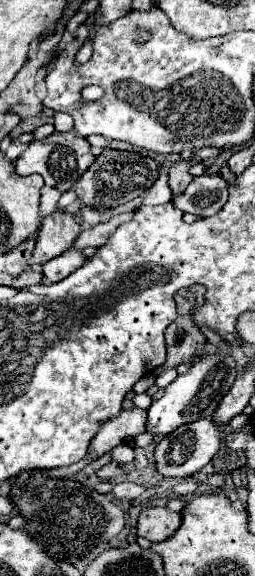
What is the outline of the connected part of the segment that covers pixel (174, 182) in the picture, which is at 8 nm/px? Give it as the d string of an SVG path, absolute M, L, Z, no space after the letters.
M180 160L176 164L170 166L170 172L168 172L168 184L170 184L170 190L172 190L172 196L178 196L178 192L184 192L186 186L190 184L192 176L188 172L188 168L192 164L196 164L198 160Z

